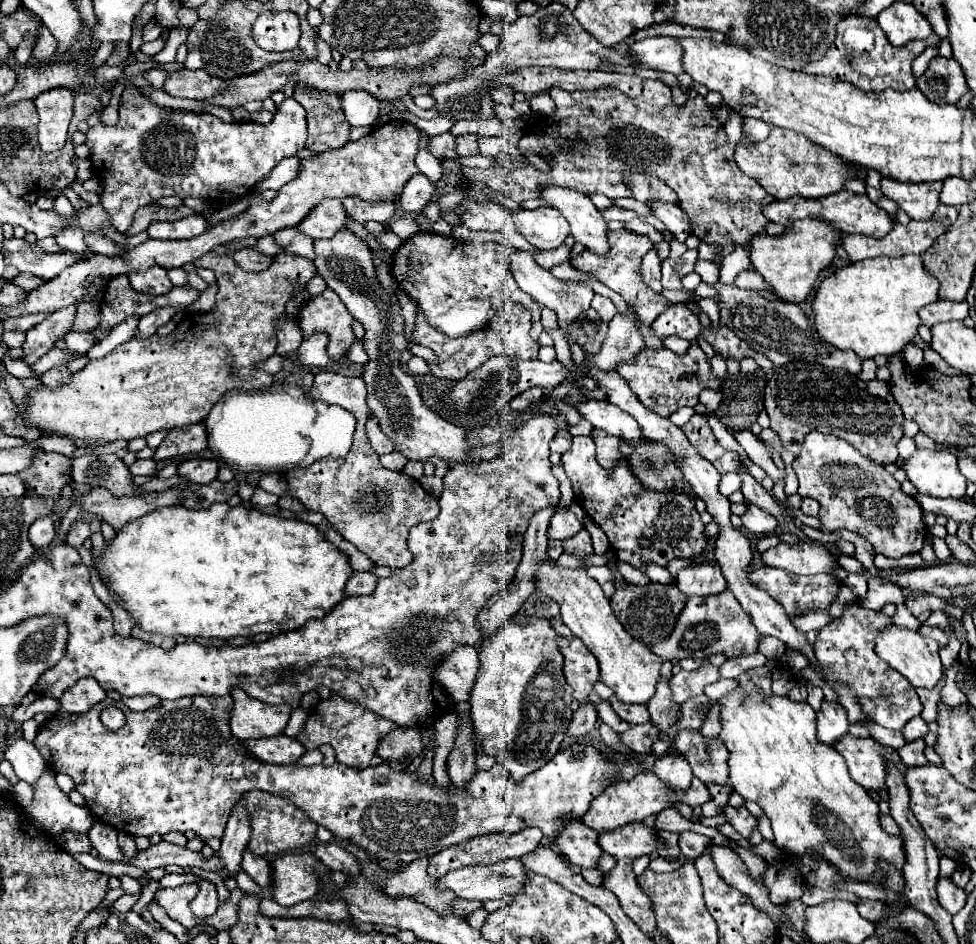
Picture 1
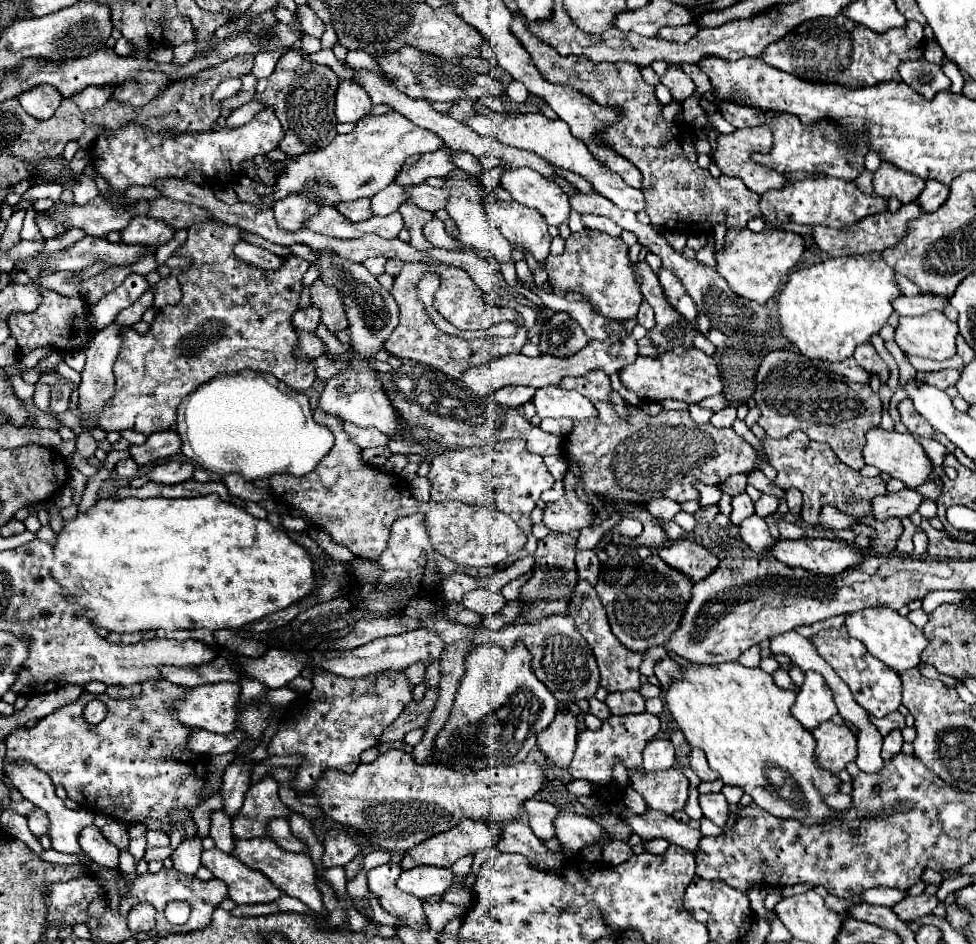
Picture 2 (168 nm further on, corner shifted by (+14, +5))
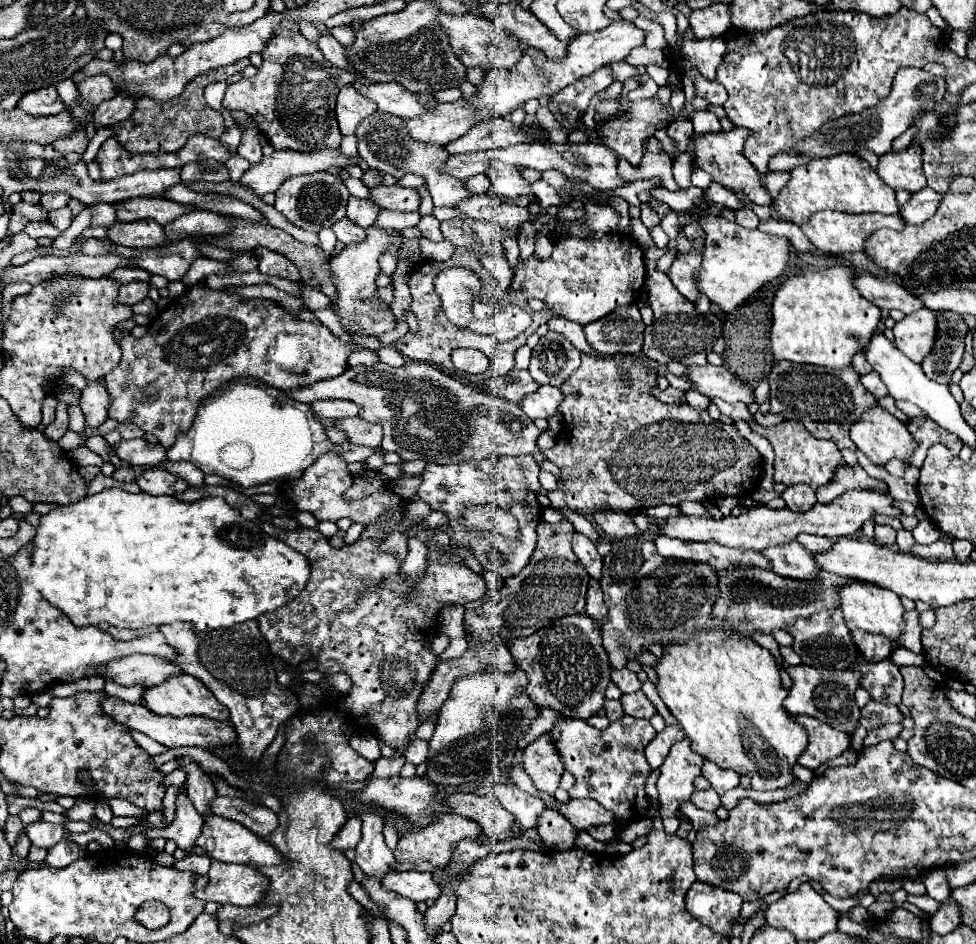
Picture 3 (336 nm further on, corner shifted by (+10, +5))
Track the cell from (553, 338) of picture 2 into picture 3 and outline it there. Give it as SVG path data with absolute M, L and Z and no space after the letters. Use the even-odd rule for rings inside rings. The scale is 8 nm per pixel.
M548 332L544 338L540 338L540 342L536 344L536 348L532 350L532 358L530 358L530 366L528 372L530 376L542 386L542 384L550 384L560 388L564 380L570 378L570 374L578 368L580 364L580 352L560 334L556 332Z

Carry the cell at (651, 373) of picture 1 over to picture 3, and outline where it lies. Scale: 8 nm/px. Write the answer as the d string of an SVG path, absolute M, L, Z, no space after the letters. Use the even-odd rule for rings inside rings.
M692 366L688 380L694 384L694 390L712 398L722 398L726 402L744 402L750 406L754 402L754 390L742 384L728 368L724 366Z

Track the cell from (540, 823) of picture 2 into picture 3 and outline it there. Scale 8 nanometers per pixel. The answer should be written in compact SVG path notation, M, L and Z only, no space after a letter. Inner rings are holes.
M494 782L492 784L492 798L502 808L506 808L514 816L514 820L526 830L536 826L538 814L546 808L542 798L522 792L516 784L510 784L510 782Z

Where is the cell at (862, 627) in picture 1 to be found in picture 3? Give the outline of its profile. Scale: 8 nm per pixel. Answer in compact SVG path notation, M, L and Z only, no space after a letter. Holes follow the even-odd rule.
M866 660L854 664L852 670L862 670L860 686L866 688L876 702L884 704L900 704L902 696L902 674L892 660L882 660L876 664L868 664Z

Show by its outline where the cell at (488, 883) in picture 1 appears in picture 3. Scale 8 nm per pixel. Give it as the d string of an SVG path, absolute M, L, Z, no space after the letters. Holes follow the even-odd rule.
M388 872L382 888L414 902L436 900L440 896L440 886L436 886L430 872Z

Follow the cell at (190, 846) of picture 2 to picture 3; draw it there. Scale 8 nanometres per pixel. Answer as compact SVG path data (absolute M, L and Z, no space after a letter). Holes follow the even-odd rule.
M182 792L182 794L178 794L176 818L170 826L166 826L164 829L144 829L139 826L131 826L128 831L131 836L144 833L149 840L159 837L172 839L178 844L178 848L190 850L190 848L194 848L194 842L202 832L202 820L204 818L198 816L198 812L194 812L194 804L190 804L190 798L186 796L186 792Z

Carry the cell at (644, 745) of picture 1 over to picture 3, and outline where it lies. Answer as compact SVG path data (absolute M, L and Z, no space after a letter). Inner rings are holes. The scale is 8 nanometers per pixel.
M622 716L602 732L592 728L584 720L558 718L550 734L558 748L558 754L564 760L564 768L576 778L574 786L568 790L570 796L598 800L606 810L614 814L620 824L646 816L650 800L646 796L644 784L650 774L650 766L644 758L644 748L656 736L656 730L648 720Z

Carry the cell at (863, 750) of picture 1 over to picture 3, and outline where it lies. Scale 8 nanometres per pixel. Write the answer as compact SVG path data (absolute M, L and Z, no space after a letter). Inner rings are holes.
M792 716L798 724L802 724L808 732L808 746L798 758L798 762L810 770L818 768L820 764L840 756L850 746L850 736L846 732L840 732L820 720L814 720L810 716Z

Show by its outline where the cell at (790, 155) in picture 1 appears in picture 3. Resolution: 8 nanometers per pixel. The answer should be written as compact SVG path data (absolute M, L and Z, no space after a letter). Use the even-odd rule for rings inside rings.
M732 128L730 132L716 132L716 134L702 134L694 138L694 150L692 150L692 166L708 172L714 182L722 184L726 190L738 194L746 194L750 202L758 206L770 206L770 194L760 182L760 174L752 168L752 164L746 160L742 148L746 142L746 136L750 136L750 130L746 128Z

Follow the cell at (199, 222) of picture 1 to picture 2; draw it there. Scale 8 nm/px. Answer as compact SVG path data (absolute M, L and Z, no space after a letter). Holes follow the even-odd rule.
M134 216L130 224L122 230L122 242L124 244L150 244L160 246L172 240L176 232L162 220L146 218L146 216Z

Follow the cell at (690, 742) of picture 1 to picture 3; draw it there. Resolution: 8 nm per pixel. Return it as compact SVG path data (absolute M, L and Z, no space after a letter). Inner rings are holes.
M704 762L702 776L712 784L712 788L718 794L724 794L726 790L732 790L740 784L740 776L734 770L722 770L722 768L714 766L712 762Z

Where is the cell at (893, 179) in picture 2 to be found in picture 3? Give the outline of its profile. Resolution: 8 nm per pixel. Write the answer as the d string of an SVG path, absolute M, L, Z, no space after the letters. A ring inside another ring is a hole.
M910 144L904 150L886 152L880 158L876 172L882 182L894 190L918 192L926 186L922 172L922 148L918 148L916 144Z

